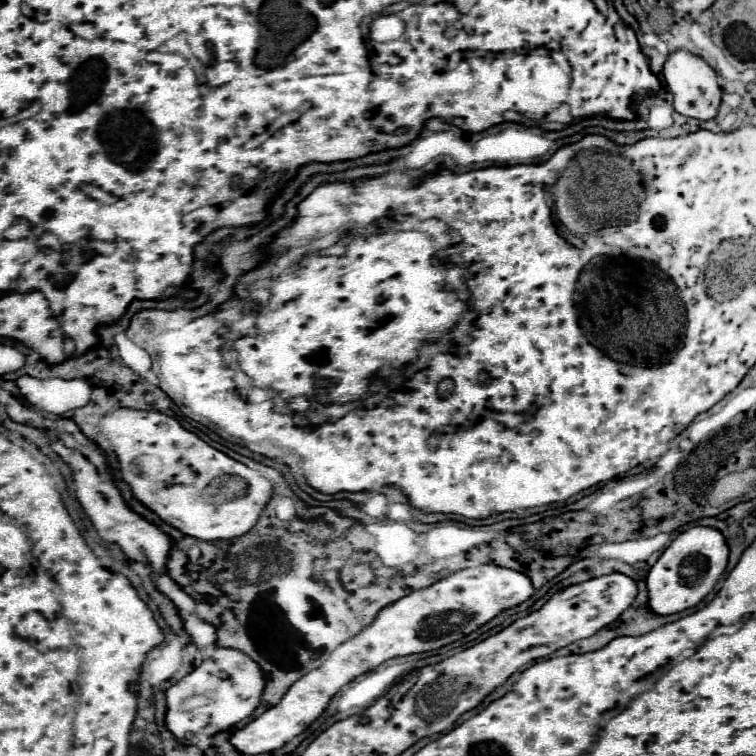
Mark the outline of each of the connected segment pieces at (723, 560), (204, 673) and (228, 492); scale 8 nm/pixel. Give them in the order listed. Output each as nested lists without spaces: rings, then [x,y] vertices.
[[[694,526],[678,534],[646,576],[648,606],[654,614],[674,614],[696,606],[718,582],[728,564],[728,544],[720,530]]]
[[[228,652],[226,658],[218,660],[208,658],[202,662],[198,672],[190,672],[166,690],[166,726],[178,740],[198,742],[200,738],[194,738],[194,734],[206,734],[202,738],[212,738],[254,712],[264,692],[264,684],[266,680],[260,666],[242,652],[236,656]]]
[[[132,408],[114,410],[102,418],[102,432],[110,440],[120,462],[122,478],[130,484],[134,496],[150,510],[154,510],[166,524],[180,528],[184,534],[190,534],[198,540],[230,540],[246,534],[272,498],[272,482],[268,478],[212,448],[194,432],[186,430],[178,420],[162,412]]]

